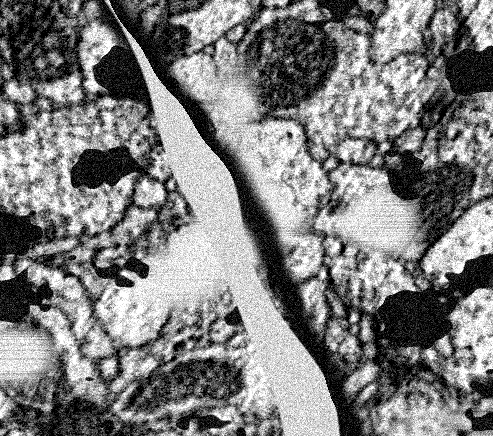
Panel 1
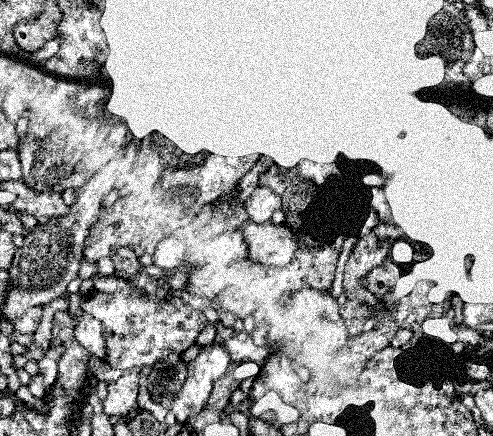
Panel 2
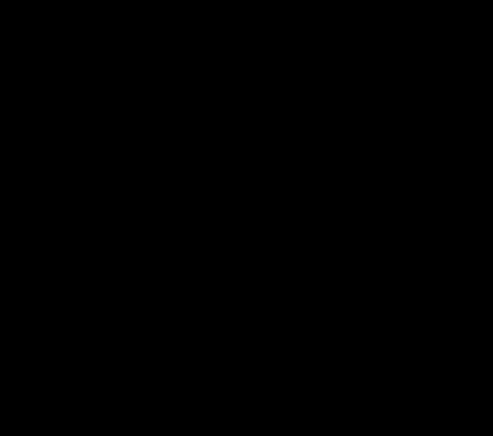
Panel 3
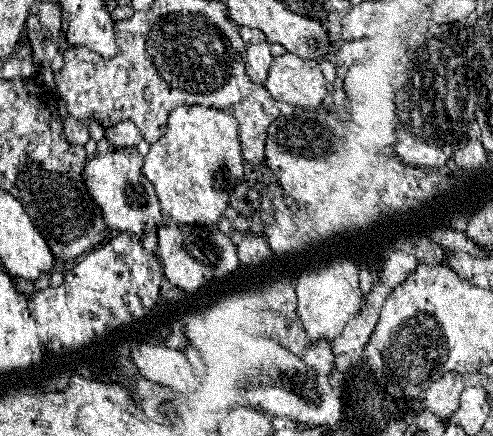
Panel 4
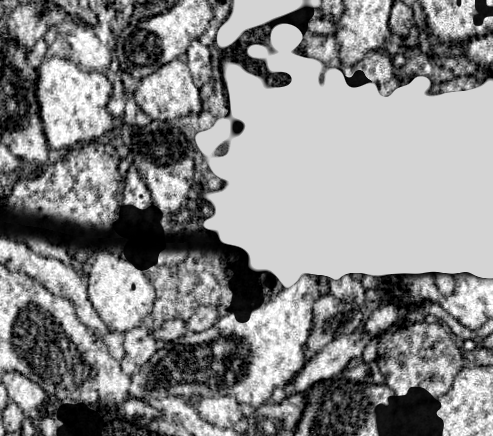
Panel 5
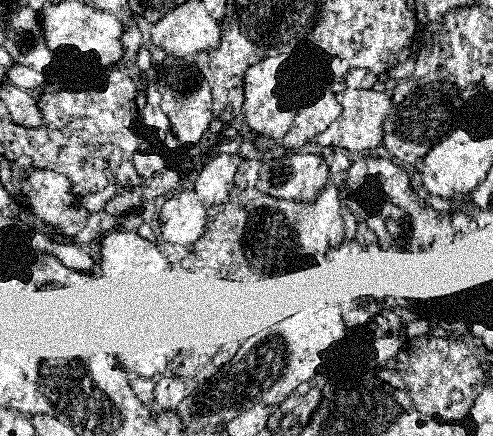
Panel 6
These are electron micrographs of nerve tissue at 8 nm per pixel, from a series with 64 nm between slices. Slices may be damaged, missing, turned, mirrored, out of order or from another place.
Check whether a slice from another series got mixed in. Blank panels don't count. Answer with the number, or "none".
2

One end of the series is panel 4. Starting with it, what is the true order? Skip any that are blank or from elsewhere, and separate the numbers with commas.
4, 1, 5, 6

